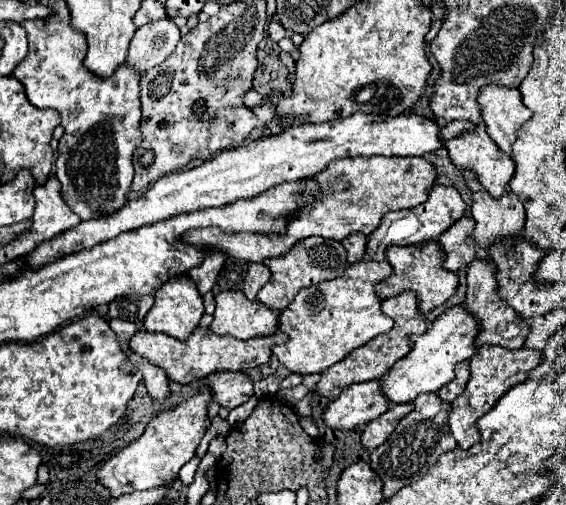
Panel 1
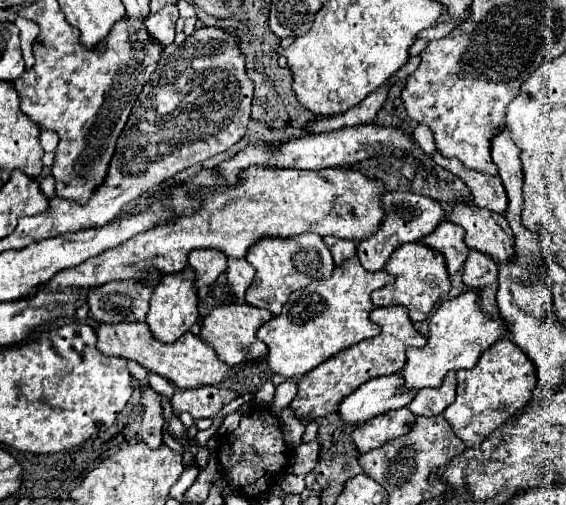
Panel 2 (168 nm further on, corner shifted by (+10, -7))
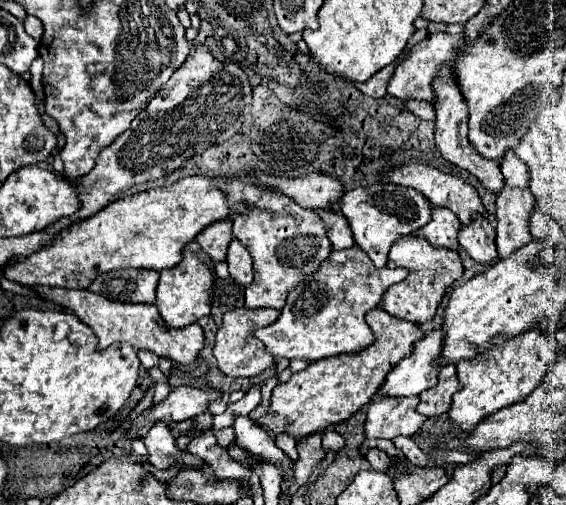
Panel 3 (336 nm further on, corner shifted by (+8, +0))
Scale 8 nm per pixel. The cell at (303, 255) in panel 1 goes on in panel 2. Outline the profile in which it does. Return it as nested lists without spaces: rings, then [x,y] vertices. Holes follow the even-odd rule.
[[[302,233],[292,239],[282,237],[260,239],[250,247],[246,259],[256,267],[256,277],[250,289],[246,291],[246,303],[252,307],[268,309],[274,315],[280,315],[282,305],[296,289],[306,287],[318,277],[330,277],[334,271],[334,261],[326,243],[322,241],[320,235],[314,233]]]

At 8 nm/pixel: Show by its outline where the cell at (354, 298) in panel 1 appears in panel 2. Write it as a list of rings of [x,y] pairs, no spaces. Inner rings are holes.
[[[358,257],[346,259],[342,265],[336,265],[332,277],[328,279],[314,279],[314,283],[310,283],[304,289],[298,289],[290,295],[290,299],[286,301],[282,313],[278,317],[272,317],[268,323],[264,323],[256,337],[266,343],[268,347],[268,365],[272,373],[284,375],[284,377],[304,377],[308,371],[312,371],[314,367],[318,367],[320,363],[328,361],[330,357],[334,357],[336,353],[364,341],[364,339],[372,339],[380,333],[380,327],[374,325],[370,321],[370,311],[374,309],[370,293],[378,287],[390,285],[394,283],[394,277],[386,271],[376,271],[376,273],[368,273],[366,269],[360,267]]]

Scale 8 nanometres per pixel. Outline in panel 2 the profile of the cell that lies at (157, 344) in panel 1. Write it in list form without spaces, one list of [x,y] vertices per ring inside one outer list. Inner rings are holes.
[[[120,321],[120,323],[96,323],[96,335],[98,335],[98,351],[104,355],[114,355],[114,357],[124,357],[140,363],[144,369],[158,373],[172,381],[180,389],[192,389],[200,385],[214,385],[222,381],[224,377],[232,375],[240,367],[228,367],[218,359],[218,355],[212,351],[208,343],[204,343],[198,335],[184,333],[176,343],[164,345],[156,341],[148,329],[146,323],[142,321]]]

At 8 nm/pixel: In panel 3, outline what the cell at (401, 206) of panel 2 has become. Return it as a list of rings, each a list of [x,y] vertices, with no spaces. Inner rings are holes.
[[[378,182],[366,188],[350,190],[344,194],[340,208],[352,228],[356,244],[370,256],[376,268],[386,266],[390,246],[398,236],[416,232],[418,228],[428,224],[432,216],[432,206],[420,192],[406,186],[392,184],[392,182]]]

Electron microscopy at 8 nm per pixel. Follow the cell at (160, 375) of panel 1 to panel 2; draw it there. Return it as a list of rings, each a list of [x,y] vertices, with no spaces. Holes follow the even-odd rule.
[[[152,387],[140,391],[142,391],[142,405],[144,405],[144,419],[138,429],[138,439],[144,441],[148,447],[158,449],[162,445],[162,427],[164,427],[160,393],[156,393]]]

